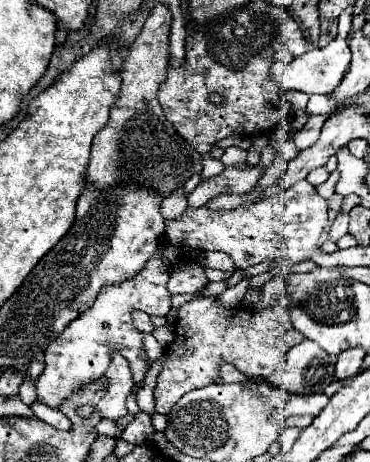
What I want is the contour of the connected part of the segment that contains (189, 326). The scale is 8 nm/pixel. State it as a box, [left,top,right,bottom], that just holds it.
[154,291,306,413]

